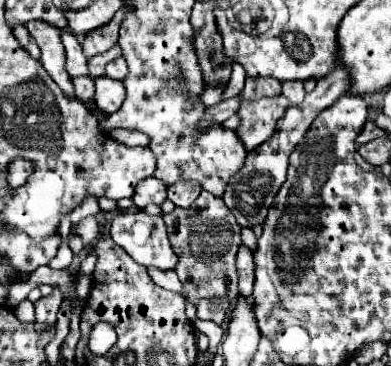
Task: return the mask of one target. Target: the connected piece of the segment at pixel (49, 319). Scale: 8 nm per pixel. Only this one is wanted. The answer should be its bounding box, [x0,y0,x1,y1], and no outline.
[35,287,63,325]

